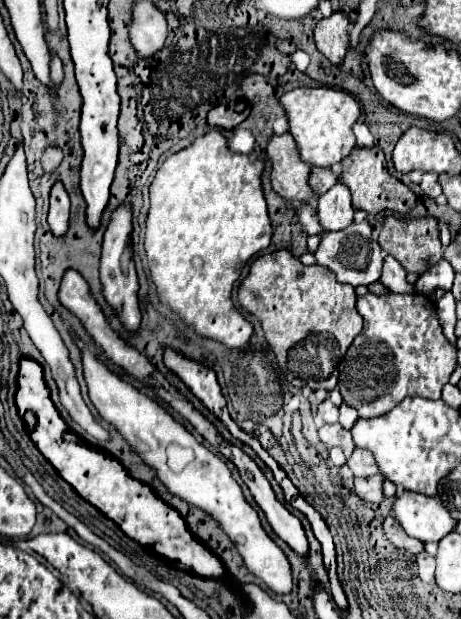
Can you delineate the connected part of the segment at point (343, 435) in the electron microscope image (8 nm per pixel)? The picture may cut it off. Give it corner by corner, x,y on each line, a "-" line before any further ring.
339,422
321,426
319,428
319,438
325,446
339,446
345,452
345,458
349,458
351,452
355,450
355,444
353,444
353,438
351,438
349,430
345,430

